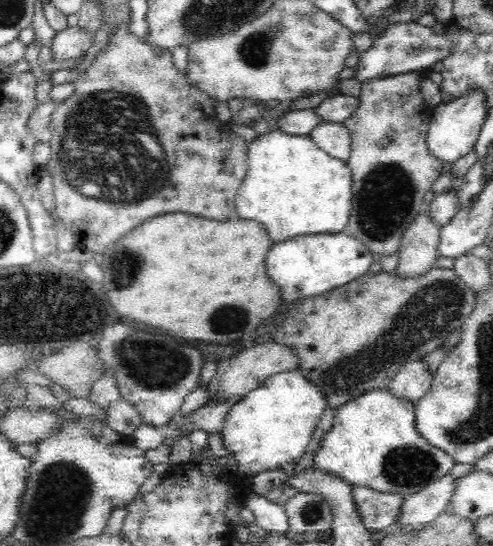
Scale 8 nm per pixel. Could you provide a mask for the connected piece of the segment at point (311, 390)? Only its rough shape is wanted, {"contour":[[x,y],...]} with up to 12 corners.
{"contour":[[278,371],[232,404],[220,430],[240,474],[300,458],[321,387]]}

